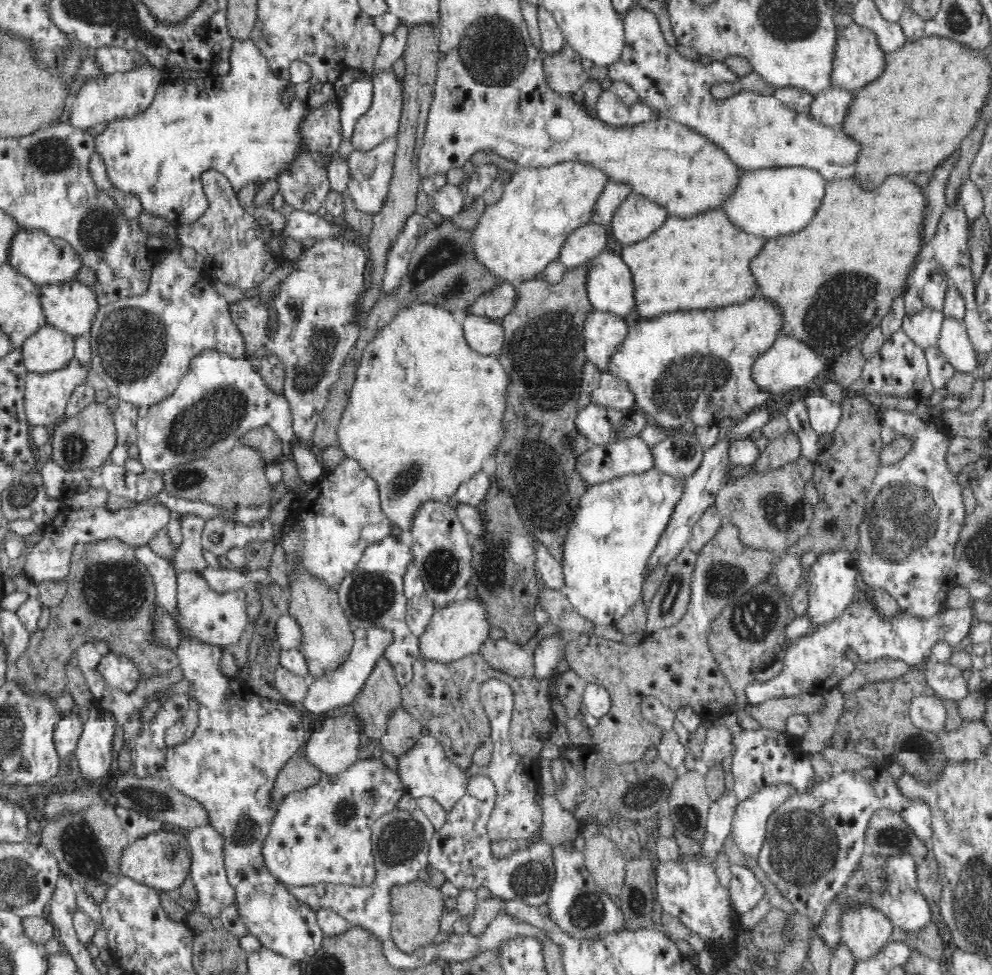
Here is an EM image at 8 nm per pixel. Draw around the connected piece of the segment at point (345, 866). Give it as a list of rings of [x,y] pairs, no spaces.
[[[360,759],[345,773],[334,779],[322,779],[314,786],[290,792],[274,805],[268,830],[259,844],[259,856],[264,868],[278,881],[294,886],[328,883],[368,885],[375,875],[373,857],[374,824],[390,813],[406,793],[398,773],[381,759]]]

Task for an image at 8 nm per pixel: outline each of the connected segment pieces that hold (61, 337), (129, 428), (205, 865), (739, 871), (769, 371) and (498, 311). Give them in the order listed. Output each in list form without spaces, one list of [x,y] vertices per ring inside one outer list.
[[[49,324],[28,338],[20,351],[30,372],[44,374],[64,370],[75,364],[75,337]]]
[[[119,399],[113,417],[117,428],[117,448],[113,451],[110,462],[124,465],[130,458],[130,454],[128,454],[130,446],[137,444],[136,421],[138,420],[138,411],[134,404]]]
[[[212,824],[189,829],[188,842],[192,853],[190,874],[198,889],[198,910],[209,919],[220,917],[221,912],[236,902],[236,889],[228,879],[226,871],[226,839]]]
[[[730,864],[730,894],[734,908],[739,915],[754,910],[764,898],[767,898],[766,888],[760,878],[752,872],[750,866],[744,867]]]
[[[782,334],[766,354],[762,354],[755,360],[753,364],[754,377],[760,386],[772,391],[772,394],[776,394],[778,397],[790,389],[812,384],[824,370],[831,368],[830,362],[801,338]]]
[[[504,282],[498,288],[494,288],[492,292],[484,293],[470,312],[502,320],[517,308],[519,297],[520,293],[514,283]]]

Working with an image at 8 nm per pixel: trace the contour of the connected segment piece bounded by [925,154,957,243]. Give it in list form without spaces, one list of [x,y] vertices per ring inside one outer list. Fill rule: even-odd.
[[[954,154],[952,158],[948,158],[948,161],[944,162],[942,166],[938,167],[934,172],[934,177],[930,182],[929,188],[926,191],[931,199],[931,216],[926,220],[926,235],[927,243],[933,238],[937,230],[938,221],[944,214],[944,184],[946,184],[946,178],[948,178],[948,172],[950,167],[954,164],[954,159],[957,154]]]

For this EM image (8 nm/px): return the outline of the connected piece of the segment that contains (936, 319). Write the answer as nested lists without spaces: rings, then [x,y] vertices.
[[[924,307],[914,317],[904,318],[903,331],[925,351],[936,348],[945,318],[942,311]]]

